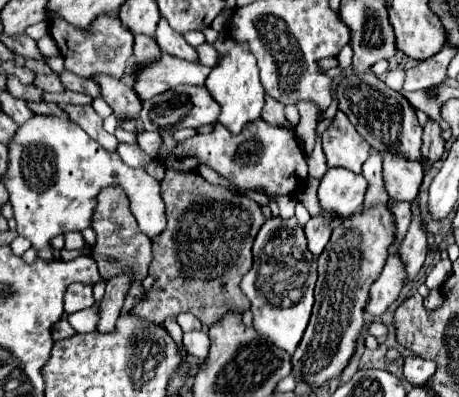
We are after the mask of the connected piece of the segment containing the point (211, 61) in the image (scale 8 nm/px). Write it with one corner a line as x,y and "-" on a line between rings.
204,43
204,45
200,45
196,51
198,51
198,57
200,57
200,63
206,65
206,67
214,67
214,65
220,61
220,53
216,51
214,45

